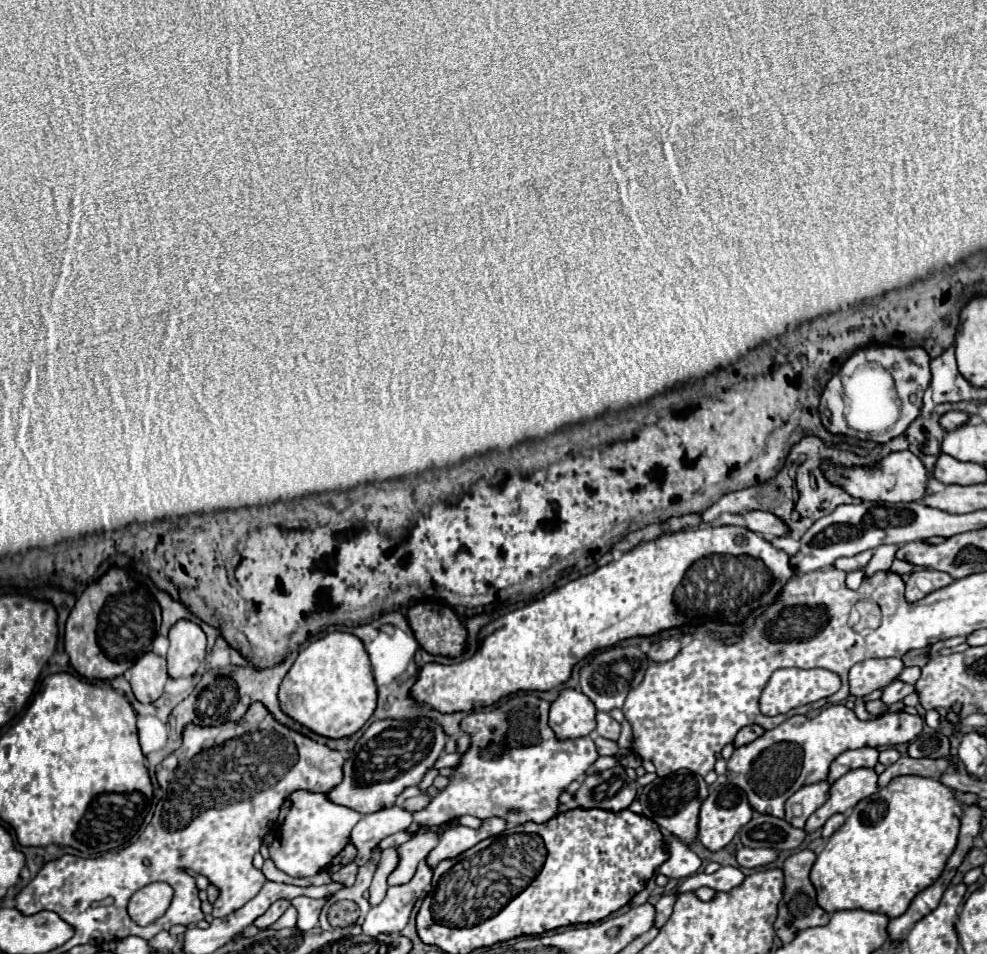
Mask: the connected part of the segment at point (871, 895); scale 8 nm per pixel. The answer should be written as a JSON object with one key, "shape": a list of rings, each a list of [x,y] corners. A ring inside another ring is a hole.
{"shape":[[[904,775],[890,781],[872,797],[866,797],[848,811],[844,825],[828,839],[824,851],[818,855],[812,867],[812,885],[816,887],[818,905],[826,913],[842,909],[864,909],[886,913],[888,917],[900,917],[912,899],[930,887],[940,873],[952,851],[956,849],[960,831],[962,807],[954,799],[952,789],[936,779]]]}

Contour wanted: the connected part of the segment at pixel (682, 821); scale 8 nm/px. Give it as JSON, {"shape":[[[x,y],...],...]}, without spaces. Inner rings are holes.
{"shape":[[[674,773],[670,777],[658,777],[650,785],[642,787],[638,801],[642,805],[642,815],[652,819],[664,835],[674,835],[676,839],[684,841],[686,845],[698,843],[698,817],[704,799],[708,797],[708,785],[700,775],[694,773]]]}

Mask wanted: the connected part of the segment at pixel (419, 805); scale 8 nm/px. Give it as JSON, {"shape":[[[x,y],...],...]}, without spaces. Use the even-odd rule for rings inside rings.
{"shape":[[[428,796],[412,797],[412,799],[408,799],[408,801],[404,803],[404,807],[410,812],[422,810],[429,804],[430,800],[431,798]]]}

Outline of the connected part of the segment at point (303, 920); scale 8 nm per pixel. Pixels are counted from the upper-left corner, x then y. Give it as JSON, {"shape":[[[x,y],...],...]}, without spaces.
{"shape":[[[296,897],[292,899],[292,905],[298,909],[298,923],[296,927],[302,931],[314,929],[318,925],[318,915],[324,905],[324,899],[308,899],[308,897]]]}

